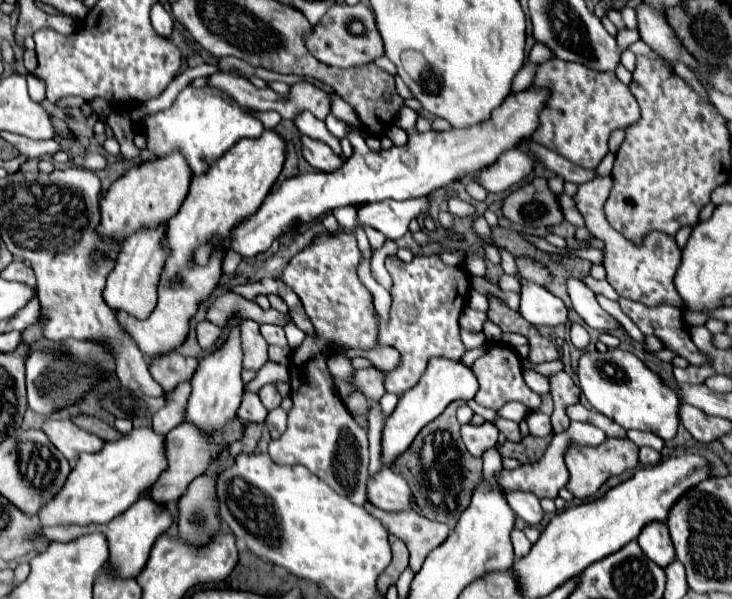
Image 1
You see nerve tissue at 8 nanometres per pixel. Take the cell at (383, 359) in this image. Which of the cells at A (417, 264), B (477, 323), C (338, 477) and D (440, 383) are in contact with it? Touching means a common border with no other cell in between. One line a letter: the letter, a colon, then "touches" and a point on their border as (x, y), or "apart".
A: touches (397, 351)
B: apart
C: touches (360, 350)
D: apart

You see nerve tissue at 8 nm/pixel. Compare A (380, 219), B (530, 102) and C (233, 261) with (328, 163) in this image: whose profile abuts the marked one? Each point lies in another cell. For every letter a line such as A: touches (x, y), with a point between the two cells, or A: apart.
A: apart
B: touches (330, 171)
C: apart

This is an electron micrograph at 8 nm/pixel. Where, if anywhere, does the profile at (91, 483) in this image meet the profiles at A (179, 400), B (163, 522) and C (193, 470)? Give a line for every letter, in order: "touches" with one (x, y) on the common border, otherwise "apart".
A: touches (156, 433)
B: touches (93, 523)
C: touches (163, 470)

